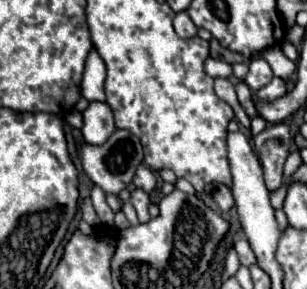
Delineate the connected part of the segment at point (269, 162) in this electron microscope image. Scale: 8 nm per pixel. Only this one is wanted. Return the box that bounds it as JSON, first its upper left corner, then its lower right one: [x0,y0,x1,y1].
[254,123,290,191]

